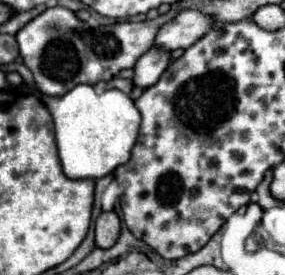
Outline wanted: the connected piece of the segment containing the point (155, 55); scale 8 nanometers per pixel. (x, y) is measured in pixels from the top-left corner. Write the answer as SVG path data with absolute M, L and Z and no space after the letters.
M156 47L146 51L134 65L134 79L132 79L134 85L140 89L152 87L160 79L160 75L166 71L168 57L170 53L156 51Z

